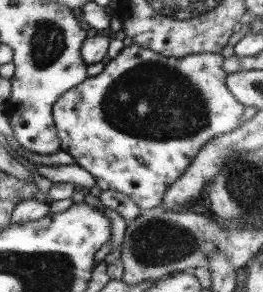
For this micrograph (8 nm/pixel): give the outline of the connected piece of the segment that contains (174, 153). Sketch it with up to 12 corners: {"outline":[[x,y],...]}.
{"outline":[[133,42],[65,91],[59,151],[140,210],[243,123],[219,53]]}

